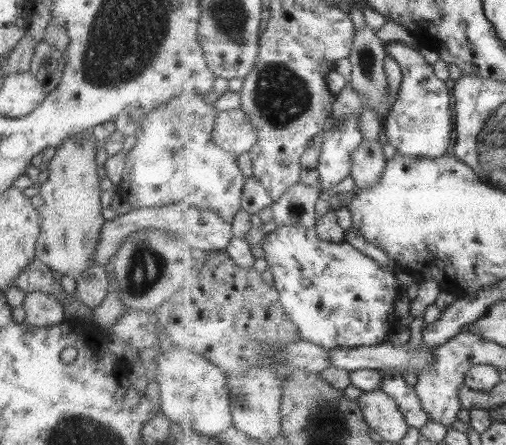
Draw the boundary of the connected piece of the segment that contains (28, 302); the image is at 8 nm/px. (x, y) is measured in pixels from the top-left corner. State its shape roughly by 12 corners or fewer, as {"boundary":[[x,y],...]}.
{"boundary":[[40,291],[21,305],[24,321],[36,327],[67,318],[61,302]]}

